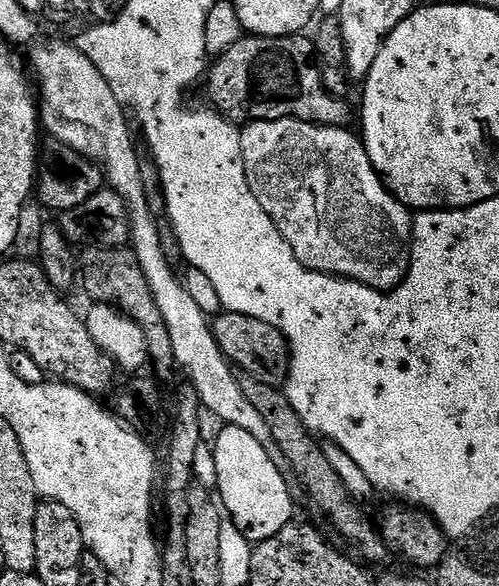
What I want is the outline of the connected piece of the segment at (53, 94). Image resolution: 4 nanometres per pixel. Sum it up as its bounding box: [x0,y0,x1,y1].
[29,42,290,471]

